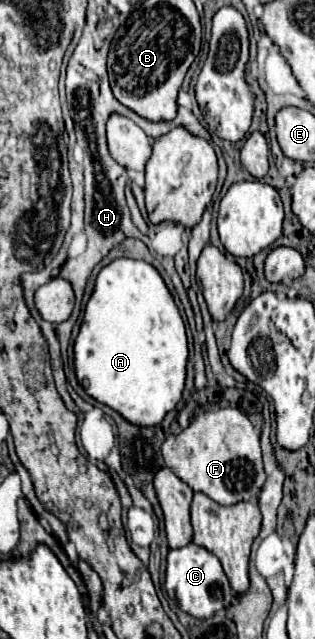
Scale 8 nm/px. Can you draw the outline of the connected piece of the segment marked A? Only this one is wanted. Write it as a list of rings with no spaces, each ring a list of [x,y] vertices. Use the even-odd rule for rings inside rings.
[[[117,258],[99,272],[95,292],[87,302],[73,350],[77,380],[85,388],[85,392],[97,402],[119,412],[127,422],[133,422],[135,426],[159,426],[165,414],[171,412],[181,400],[189,360],[185,324],[161,274],[149,262]]]

